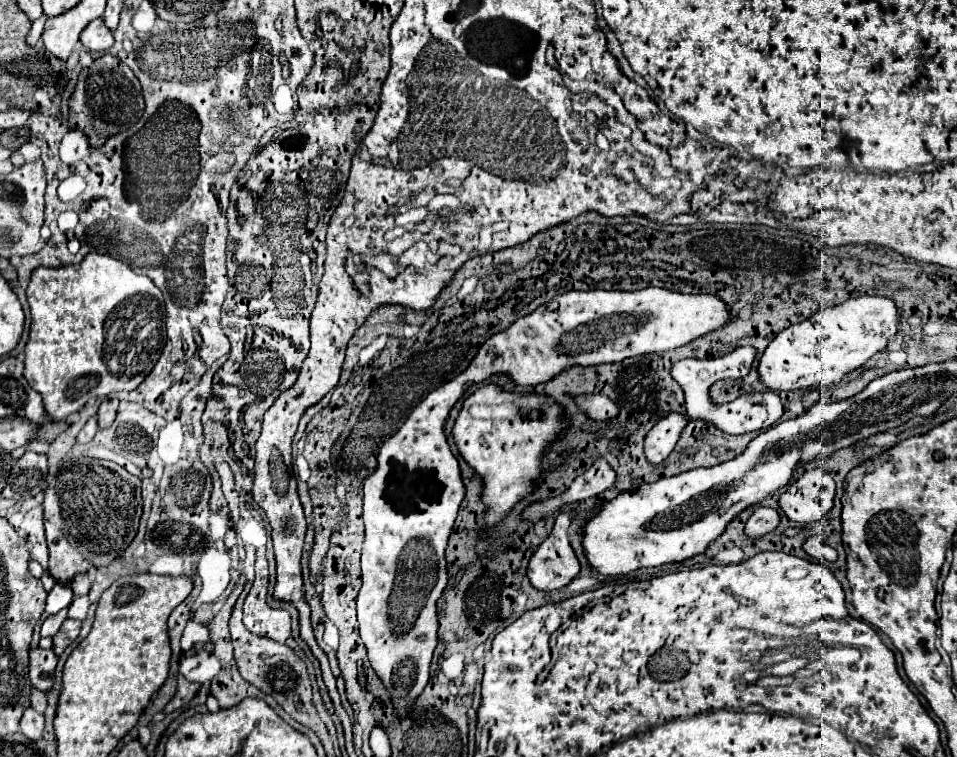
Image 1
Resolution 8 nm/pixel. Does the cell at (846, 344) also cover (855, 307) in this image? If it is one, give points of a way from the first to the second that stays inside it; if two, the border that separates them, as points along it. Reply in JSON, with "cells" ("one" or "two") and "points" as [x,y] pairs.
{"cells":"one","points":[[852,327]]}

